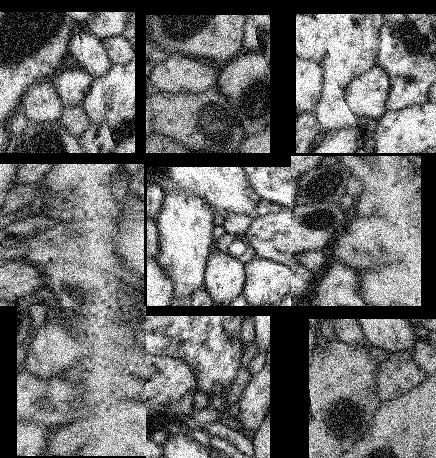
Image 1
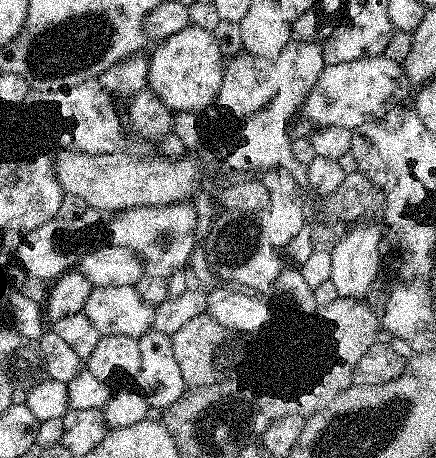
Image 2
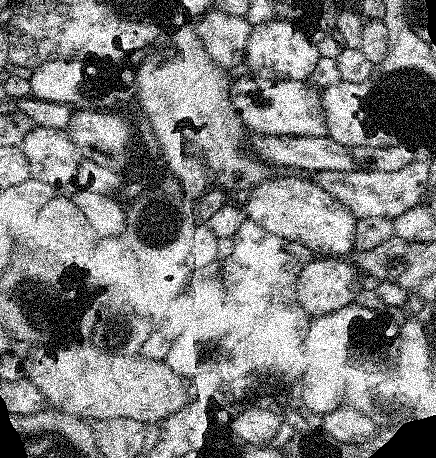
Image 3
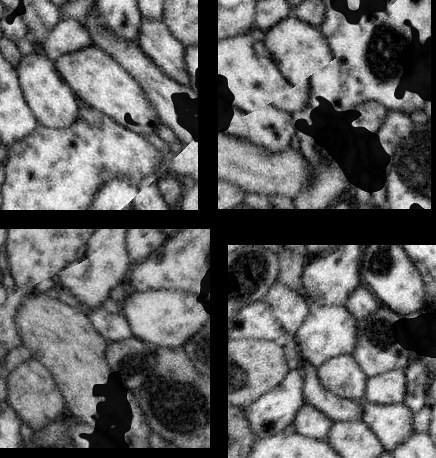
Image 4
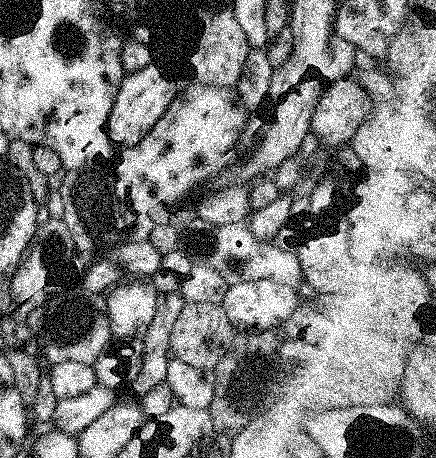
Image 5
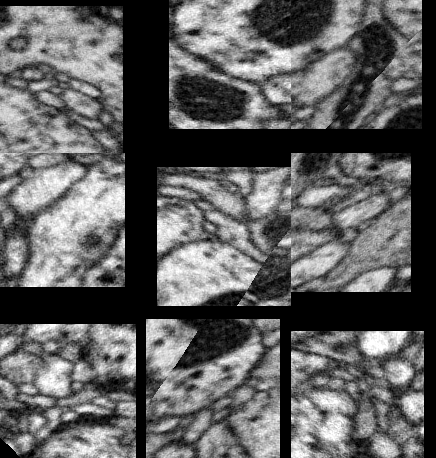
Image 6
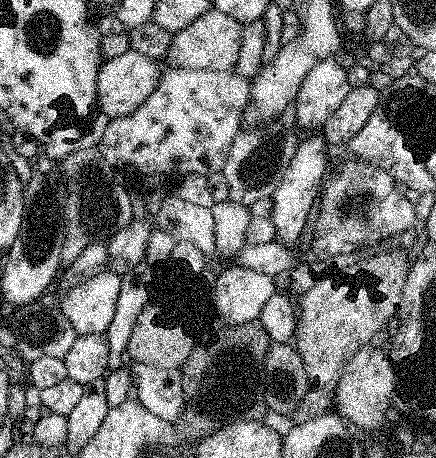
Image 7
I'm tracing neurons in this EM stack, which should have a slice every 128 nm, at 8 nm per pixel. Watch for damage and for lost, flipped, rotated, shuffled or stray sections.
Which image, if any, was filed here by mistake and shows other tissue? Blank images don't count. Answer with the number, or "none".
6

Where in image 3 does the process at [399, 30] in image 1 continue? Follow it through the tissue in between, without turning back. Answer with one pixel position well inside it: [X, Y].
[389, 194]

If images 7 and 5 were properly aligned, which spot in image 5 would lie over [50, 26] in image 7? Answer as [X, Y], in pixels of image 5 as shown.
[84, 30]

